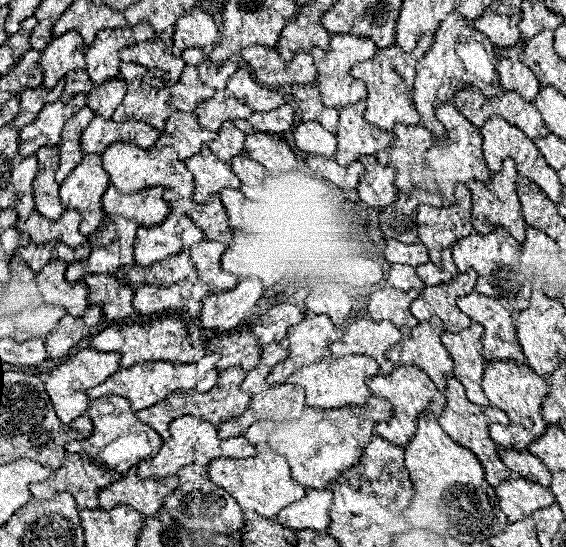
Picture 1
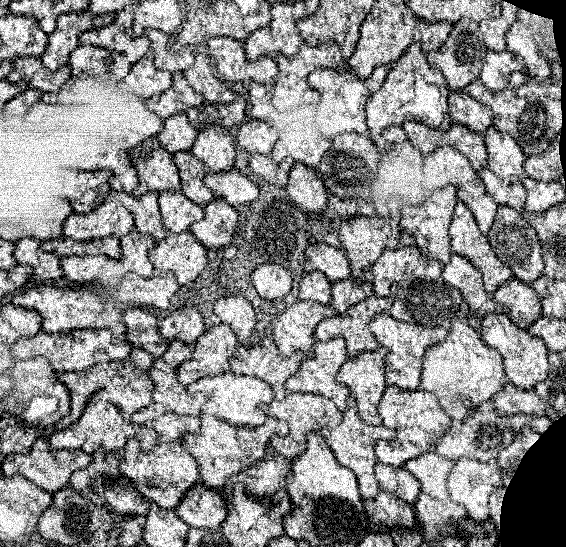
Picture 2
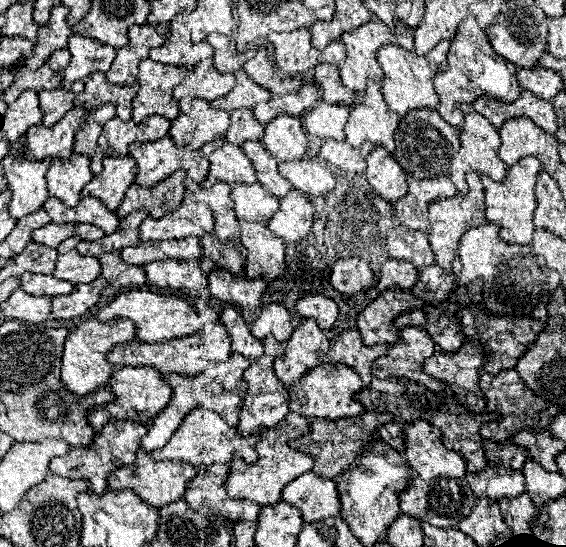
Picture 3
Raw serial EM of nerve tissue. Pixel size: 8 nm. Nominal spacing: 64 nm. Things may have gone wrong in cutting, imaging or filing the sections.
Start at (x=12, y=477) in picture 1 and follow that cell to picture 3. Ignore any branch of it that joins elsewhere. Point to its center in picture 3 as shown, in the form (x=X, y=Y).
(x=26, y=464)

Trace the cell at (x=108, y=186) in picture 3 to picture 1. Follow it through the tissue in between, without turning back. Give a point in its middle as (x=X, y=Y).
(x=85, y=186)

